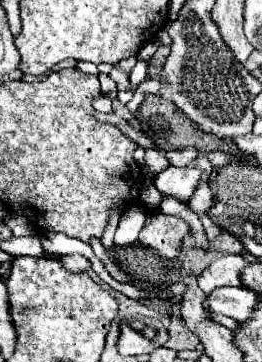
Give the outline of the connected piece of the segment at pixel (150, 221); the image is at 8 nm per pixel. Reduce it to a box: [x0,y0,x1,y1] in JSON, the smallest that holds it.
[138,211,190,259]

